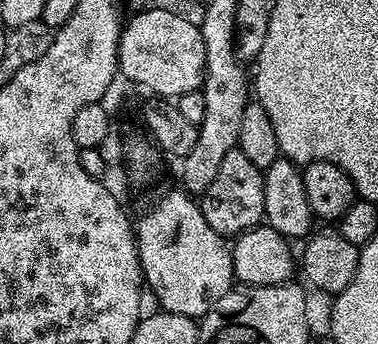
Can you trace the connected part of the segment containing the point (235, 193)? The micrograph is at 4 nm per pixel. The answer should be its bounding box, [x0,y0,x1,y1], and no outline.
[201,148,264,236]

